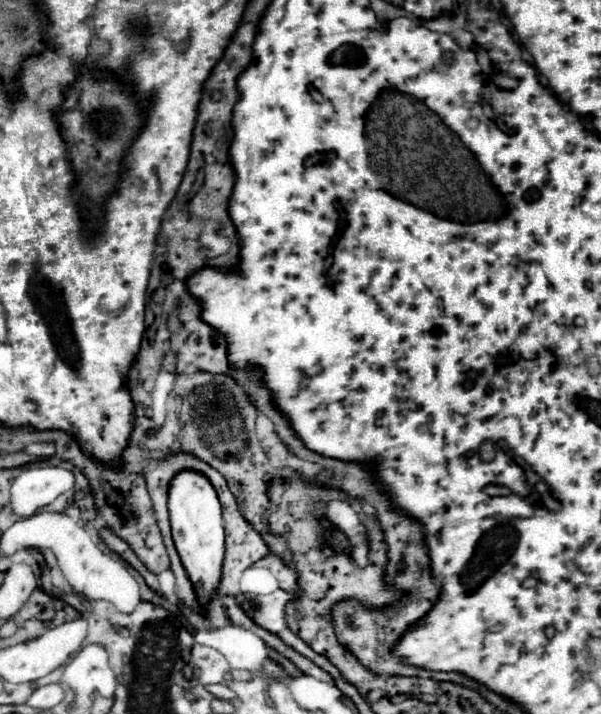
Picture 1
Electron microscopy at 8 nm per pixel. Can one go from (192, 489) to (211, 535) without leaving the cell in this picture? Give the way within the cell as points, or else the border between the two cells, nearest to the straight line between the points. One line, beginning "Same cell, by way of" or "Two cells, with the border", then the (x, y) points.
Same cell, by way of (194, 515)

